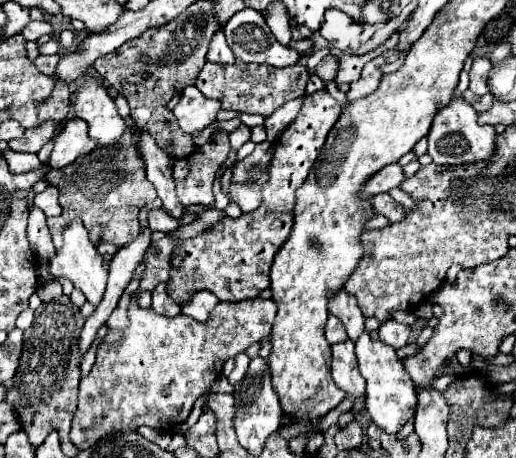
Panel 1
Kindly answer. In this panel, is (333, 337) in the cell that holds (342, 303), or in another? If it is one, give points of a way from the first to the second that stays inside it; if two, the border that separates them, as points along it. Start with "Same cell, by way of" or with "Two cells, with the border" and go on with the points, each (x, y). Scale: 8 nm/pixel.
Two cells, with the border (330, 315), (336, 316), (342, 322), (342, 325), (345, 327), (346, 333), (348, 334), (348, 339)

